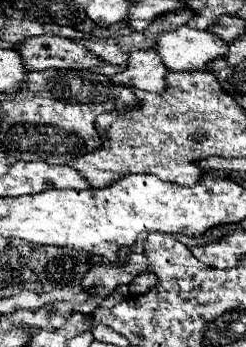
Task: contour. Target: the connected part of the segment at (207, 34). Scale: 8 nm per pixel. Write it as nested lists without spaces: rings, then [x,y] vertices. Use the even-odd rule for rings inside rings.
[[[179,27],[177,31],[159,37],[157,51],[171,71],[193,73],[207,71],[209,63],[225,59],[229,43],[211,31]]]

